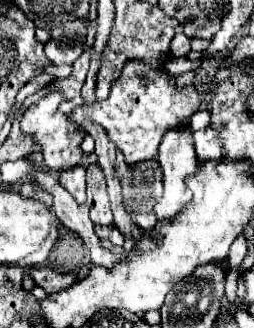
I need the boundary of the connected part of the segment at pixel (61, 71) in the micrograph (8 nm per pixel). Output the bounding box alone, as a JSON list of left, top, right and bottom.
[43,64,72,79]

